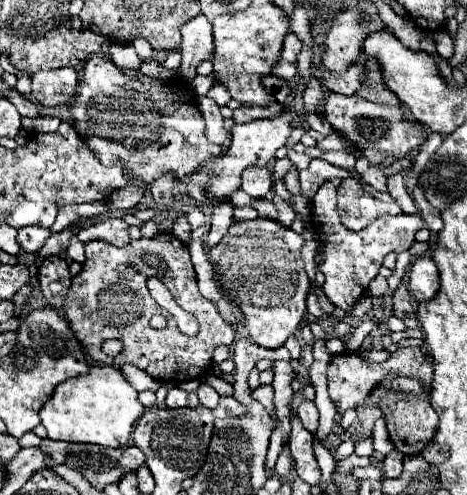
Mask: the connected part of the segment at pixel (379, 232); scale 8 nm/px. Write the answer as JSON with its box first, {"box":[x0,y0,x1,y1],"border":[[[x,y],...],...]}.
{"box":[311,182,425,312],"border":[[[325,182],[311,200],[311,218],[321,234],[321,262],[319,270],[325,274],[325,286],[323,292],[331,300],[333,306],[351,312],[353,304],[367,292],[369,282],[379,274],[379,268],[383,266],[383,258],[389,252],[401,252],[407,250],[413,244],[413,236],[419,228],[425,226],[425,220],[421,216],[409,216],[409,214],[383,214],[373,224],[363,228],[361,232],[349,232],[341,222],[337,214],[337,188],[331,182]]]}

